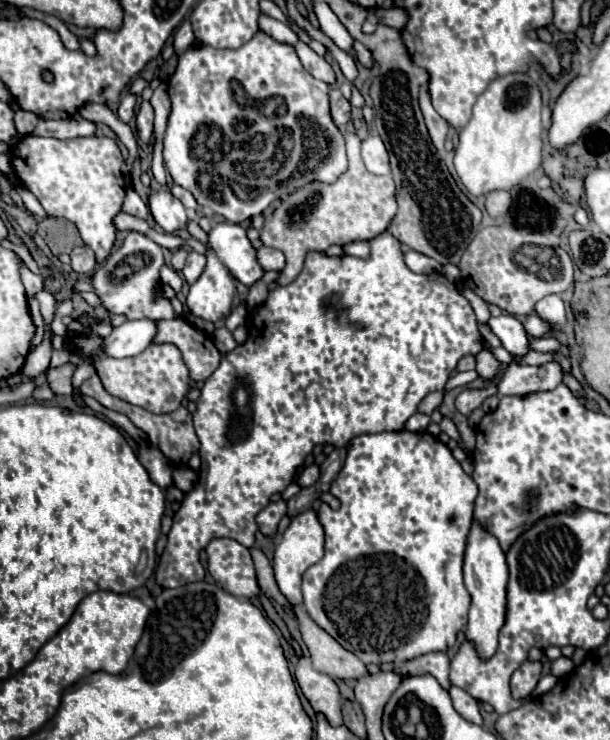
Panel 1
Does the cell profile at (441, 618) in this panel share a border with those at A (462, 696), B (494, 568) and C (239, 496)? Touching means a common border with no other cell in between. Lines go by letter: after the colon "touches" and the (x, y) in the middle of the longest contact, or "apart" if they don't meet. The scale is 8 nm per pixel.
A: apart
B: touches (463, 576)
C: touches (374, 432)

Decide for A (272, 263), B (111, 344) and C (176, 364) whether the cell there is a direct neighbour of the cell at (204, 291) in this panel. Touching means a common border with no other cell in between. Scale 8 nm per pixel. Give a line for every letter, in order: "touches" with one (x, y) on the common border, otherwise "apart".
A: apart
B: apart
C: apart

